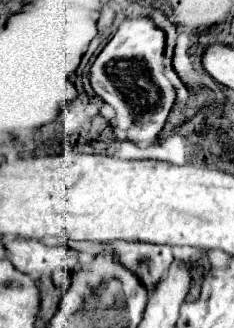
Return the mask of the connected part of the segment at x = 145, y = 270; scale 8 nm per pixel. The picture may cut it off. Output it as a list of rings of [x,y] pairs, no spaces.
[[[116,240],[112,244],[90,244],[84,242],[82,248],[88,254],[98,254],[102,250],[114,250],[120,256],[120,262],[124,262],[126,268],[136,272],[136,276],[144,282],[148,290],[152,290],[160,278],[164,276],[166,268],[172,264],[172,248],[170,246],[158,246],[148,242],[124,242]]]

